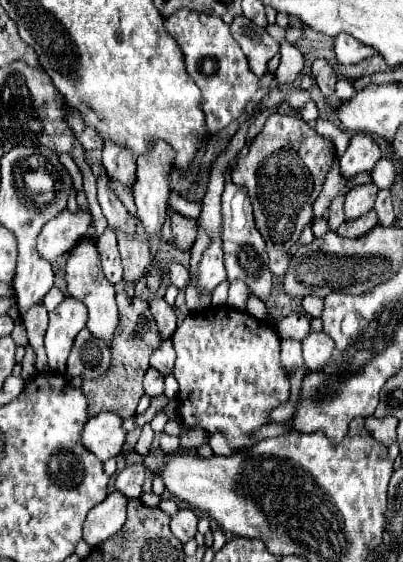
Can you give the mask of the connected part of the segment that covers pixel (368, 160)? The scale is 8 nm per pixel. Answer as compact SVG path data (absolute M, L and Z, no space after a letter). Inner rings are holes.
M359 133L351 137L349 147L339 161L339 171L345 179L351 179L357 173L363 173L363 171L369 173L379 159L381 159L381 149L375 143L375 139L371 135Z

